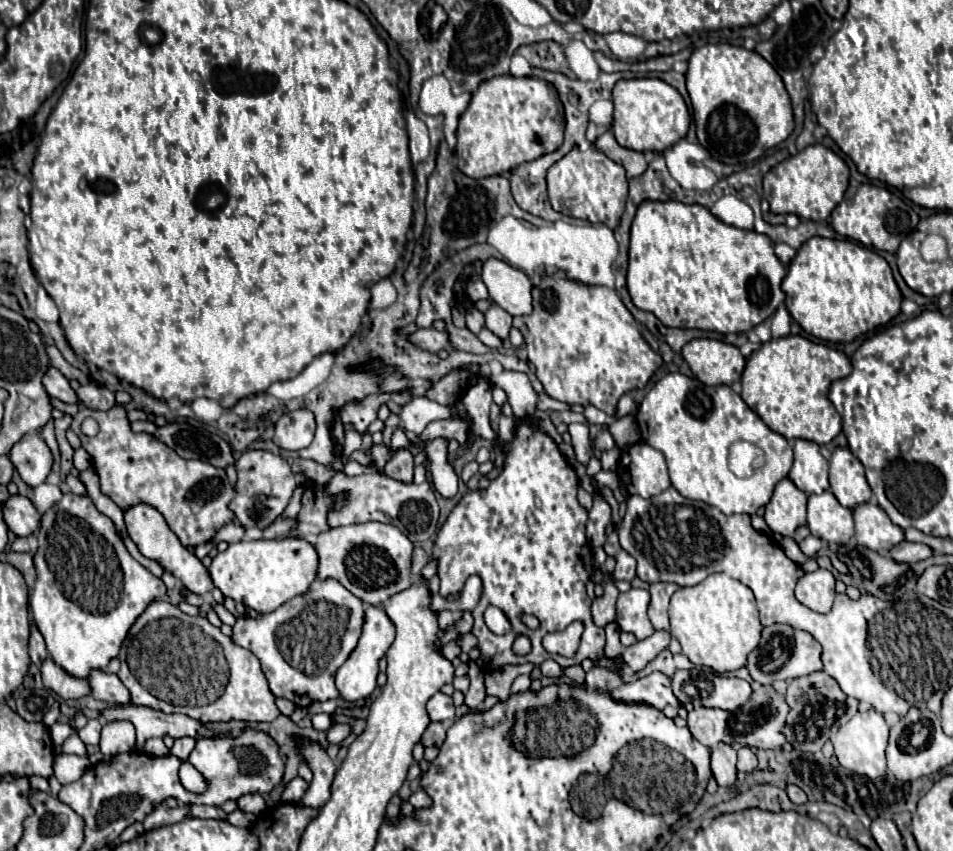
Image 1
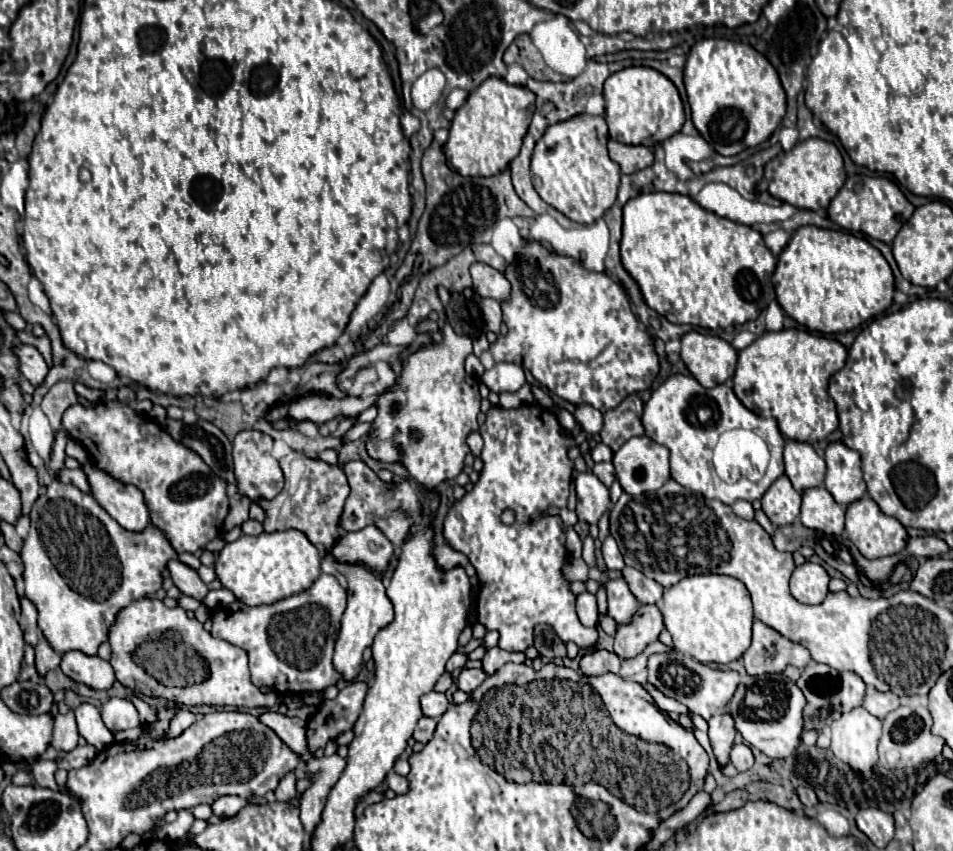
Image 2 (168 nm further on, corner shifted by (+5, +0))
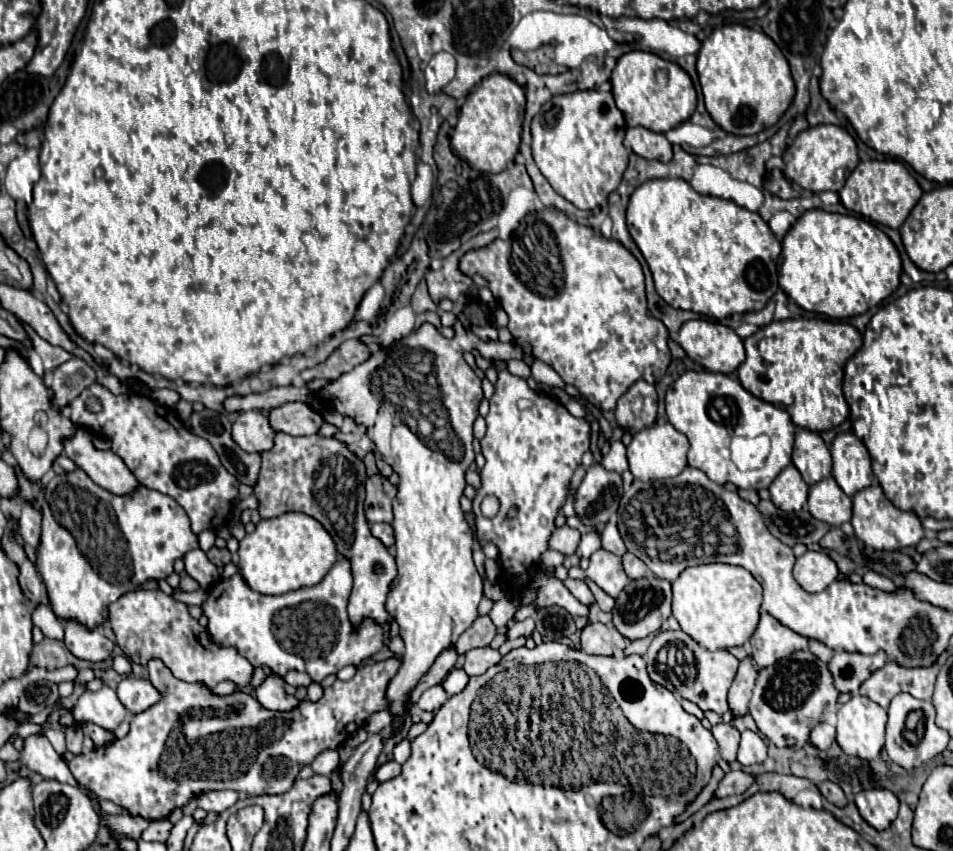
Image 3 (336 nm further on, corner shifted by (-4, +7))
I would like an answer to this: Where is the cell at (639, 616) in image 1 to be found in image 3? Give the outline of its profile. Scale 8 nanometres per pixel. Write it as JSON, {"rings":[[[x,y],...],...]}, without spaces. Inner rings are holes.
{"rings":[[[599,549],[591,555],[587,577],[593,579],[613,599],[617,599],[619,591],[623,591],[623,587],[627,587],[627,583],[629,583],[627,573],[623,571],[621,557],[613,555],[605,549]]]}

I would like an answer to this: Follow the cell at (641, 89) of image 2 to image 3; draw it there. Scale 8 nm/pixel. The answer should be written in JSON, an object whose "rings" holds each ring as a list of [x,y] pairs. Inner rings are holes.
{"rings":[[[631,51],[619,57],[611,75],[611,85],[615,103],[623,113],[627,127],[641,125],[655,133],[667,133],[679,123],[689,121],[697,105],[697,93],[691,77],[677,63],[645,51]]]}

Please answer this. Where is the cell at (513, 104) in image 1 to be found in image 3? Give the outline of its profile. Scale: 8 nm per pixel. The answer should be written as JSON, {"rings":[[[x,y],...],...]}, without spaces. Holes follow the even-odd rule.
{"rings":[[[491,73],[467,95],[465,105],[459,109],[459,121],[451,135],[451,149],[465,159],[471,169],[501,173],[519,151],[525,103],[525,89],[521,85],[503,73]]]}

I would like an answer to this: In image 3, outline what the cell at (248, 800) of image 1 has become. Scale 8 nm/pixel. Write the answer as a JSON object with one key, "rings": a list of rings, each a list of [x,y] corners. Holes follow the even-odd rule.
{"rings":[[[209,791],[205,795],[195,797],[189,805],[183,807],[185,815],[191,815],[197,807],[203,807],[205,811],[217,811],[223,813],[229,807],[233,807],[239,801],[239,793],[237,791]]]}

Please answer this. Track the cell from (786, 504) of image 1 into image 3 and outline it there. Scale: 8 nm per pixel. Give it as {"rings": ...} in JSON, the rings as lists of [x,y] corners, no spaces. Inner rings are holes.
{"rings":[[[789,465],[777,475],[769,491],[771,491],[771,501],[781,511],[801,511],[801,507],[807,501],[809,485],[803,483],[803,477],[799,475],[799,471],[795,471],[795,467]]]}

